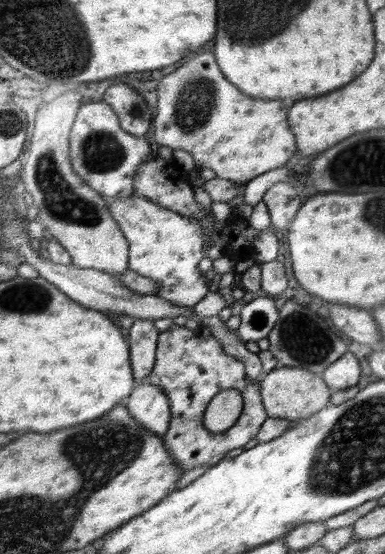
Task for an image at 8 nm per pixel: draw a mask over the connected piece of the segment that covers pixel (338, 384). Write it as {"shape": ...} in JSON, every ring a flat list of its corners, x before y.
{"shape":[[347,352,323,371,322,378,329,386,329,390,337,393,356,386,359,383,360,373,361,367,357,357]]}

